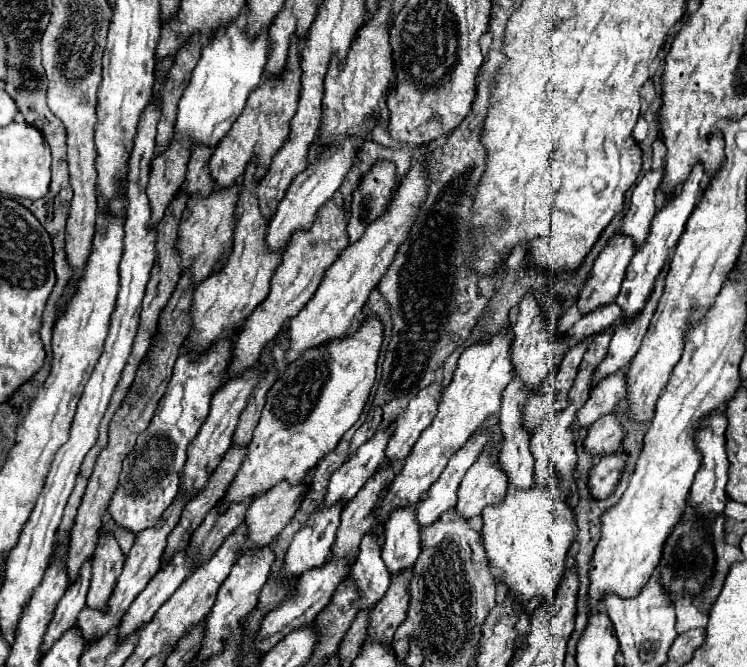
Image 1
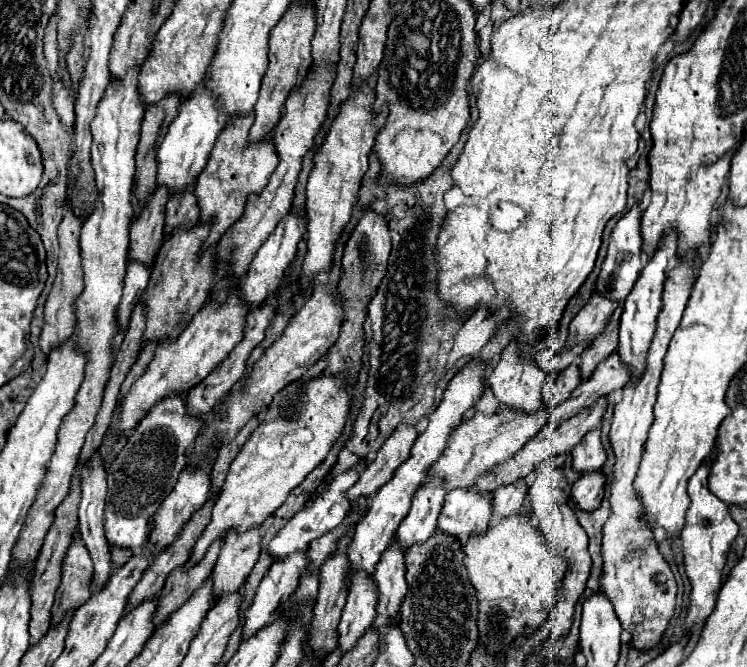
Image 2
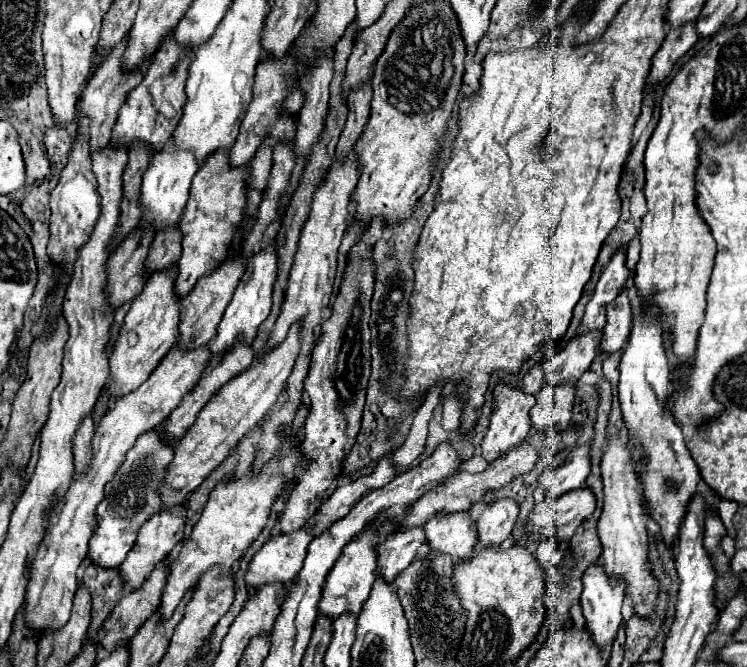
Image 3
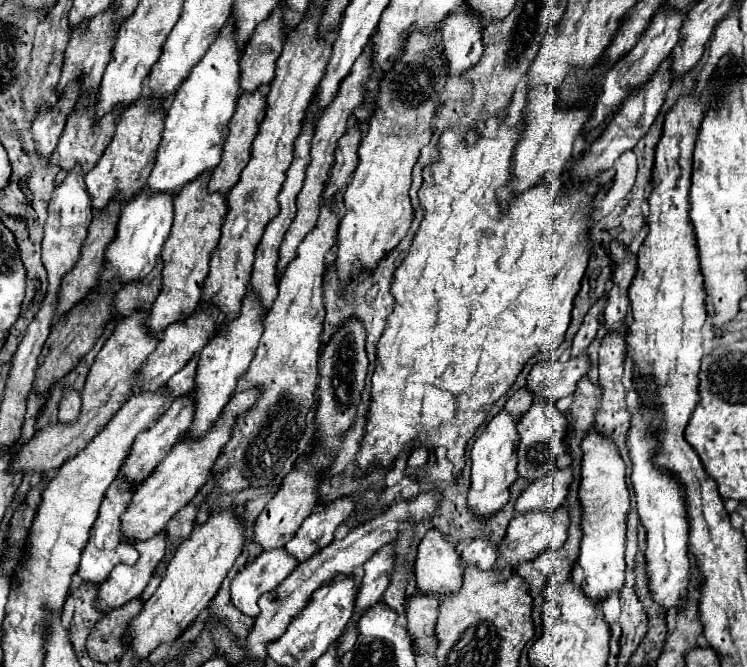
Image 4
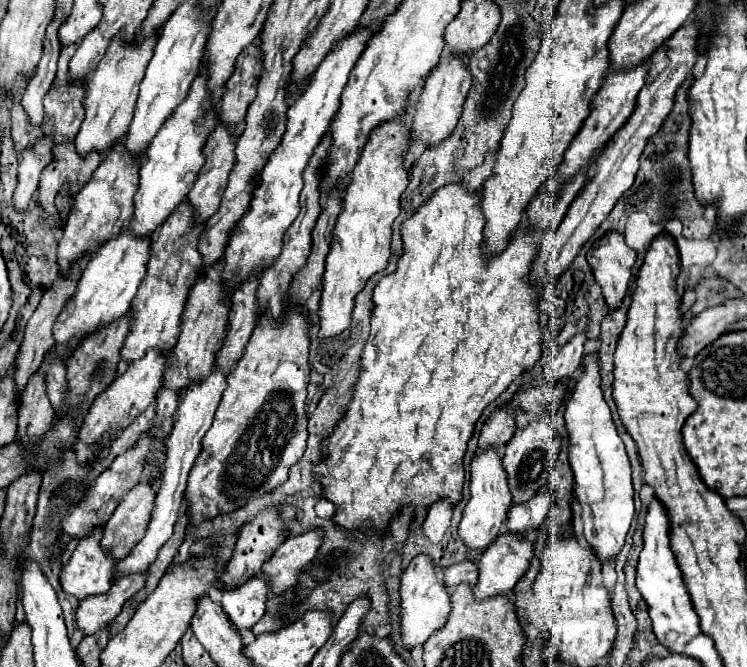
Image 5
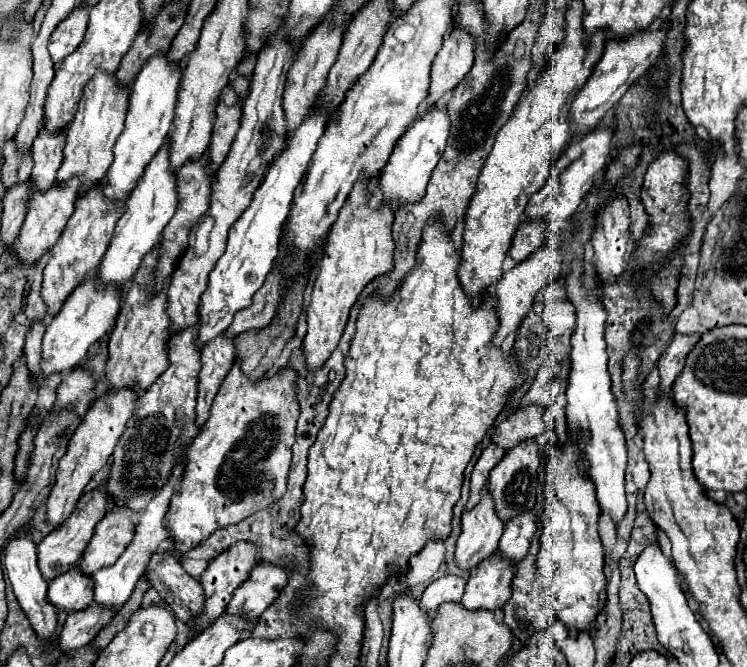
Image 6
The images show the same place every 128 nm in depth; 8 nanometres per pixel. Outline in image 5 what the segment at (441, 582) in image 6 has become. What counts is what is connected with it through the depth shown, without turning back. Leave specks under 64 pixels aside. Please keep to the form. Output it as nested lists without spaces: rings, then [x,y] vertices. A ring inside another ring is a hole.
[[[472,560],[456,562],[456,564],[448,566],[446,572],[444,572],[444,582],[450,588],[460,584],[460,582],[476,584],[476,580],[478,580],[478,562],[472,562]]]

